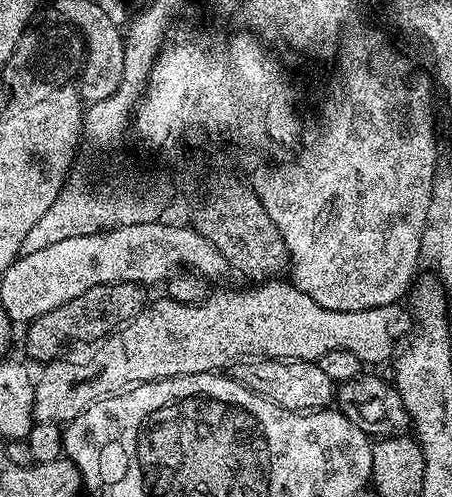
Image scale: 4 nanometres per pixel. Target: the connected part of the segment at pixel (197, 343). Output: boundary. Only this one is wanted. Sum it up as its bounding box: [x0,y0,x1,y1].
[32,279,412,423]

